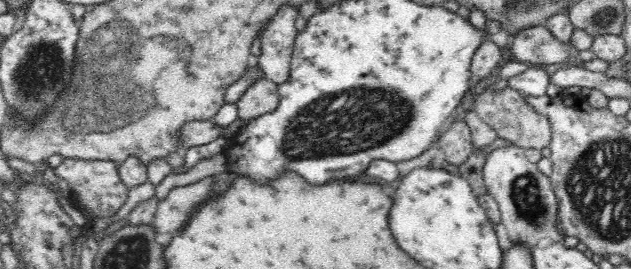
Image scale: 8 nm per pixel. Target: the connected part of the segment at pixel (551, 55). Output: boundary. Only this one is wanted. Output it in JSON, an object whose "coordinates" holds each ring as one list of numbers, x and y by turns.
{"coordinates":[[544,26,529,27,510,38,511,50,518,62,548,69,566,64,569,44,554,38]]}

